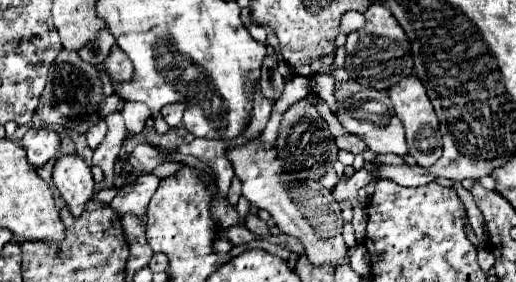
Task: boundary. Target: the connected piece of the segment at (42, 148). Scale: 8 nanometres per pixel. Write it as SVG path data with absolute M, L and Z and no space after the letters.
M29 129L23 137L27 161L33 167L43 167L51 157L57 155L61 137L51 129Z

